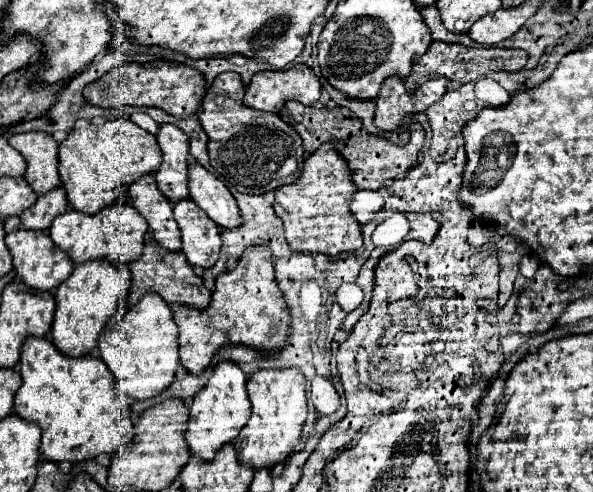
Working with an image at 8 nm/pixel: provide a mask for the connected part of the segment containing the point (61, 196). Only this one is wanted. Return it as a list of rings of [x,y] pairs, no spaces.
[[[56,187],[54,191],[40,195],[36,201],[36,207],[32,207],[30,211],[24,211],[24,215],[20,215],[24,229],[30,231],[48,231],[52,221],[68,211],[68,201],[66,201],[66,193]]]

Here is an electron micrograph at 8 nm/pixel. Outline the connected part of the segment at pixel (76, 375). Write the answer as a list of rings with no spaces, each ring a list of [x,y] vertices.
[[[30,337],[20,355],[20,375],[22,375],[22,387],[16,393],[14,399],[14,413],[28,421],[36,423],[42,429],[42,459],[44,461],[90,461],[96,459],[100,453],[114,455],[116,451],[122,451],[126,443],[134,437],[134,425],[130,421],[130,407],[134,403],[131,397],[122,397],[120,391],[116,391],[116,385],[112,383],[112,373],[102,363],[102,359],[96,359],[92,355],[86,357],[66,357],[60,353],[52,341]]]

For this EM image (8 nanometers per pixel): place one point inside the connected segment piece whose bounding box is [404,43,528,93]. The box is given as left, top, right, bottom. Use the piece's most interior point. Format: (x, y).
(458, 63)

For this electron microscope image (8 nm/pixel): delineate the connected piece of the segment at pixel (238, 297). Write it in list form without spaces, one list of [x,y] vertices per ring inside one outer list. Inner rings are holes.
[[[248,247],[236,269],[218,275],[208,311],[178,307],[174,311],[174,321],[180,329],[180,363],[192,375],[200,375],[210,367],[216,351],[226,345],[246,345],[260,353],[280,351],[290,337],[292,317],[274,277],[274,257],[270,247]]]

